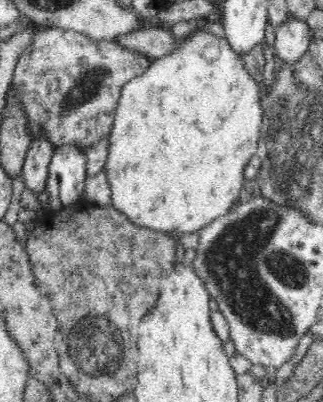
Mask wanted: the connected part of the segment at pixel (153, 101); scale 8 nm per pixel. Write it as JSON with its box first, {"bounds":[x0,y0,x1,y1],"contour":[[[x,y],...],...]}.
{"bounds":[107,29,263,232],"contour":[[[195,29],[189,36],[179,40],[173,48],[159,58],[150,59],[150,64],[143,74],[126,82],[119,92],[118,107],[114,112],[114,123],[110,130],[110,147],[108,148],[107,174],[112,190],[112,204],[124,212],[135,225],[151,230],[171,232],[194,232],[209,224],[212,220],[227,214],[232,208],[233,201],[238,198],[245,182],[244,170],[251,161],[251,157],[258,150],[259,139],[263,126],[263,107],[261,88],[253,74],[245,68],[242,53],[234,48],[225,36],[215,36],[209,30]]]}

